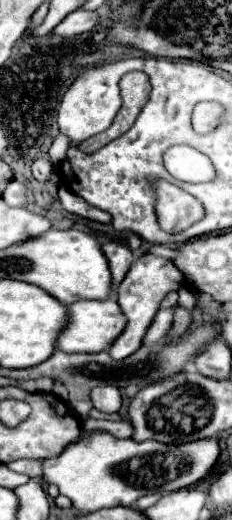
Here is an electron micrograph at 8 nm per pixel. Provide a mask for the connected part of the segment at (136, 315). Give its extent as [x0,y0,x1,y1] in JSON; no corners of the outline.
[108,254,184,360]

